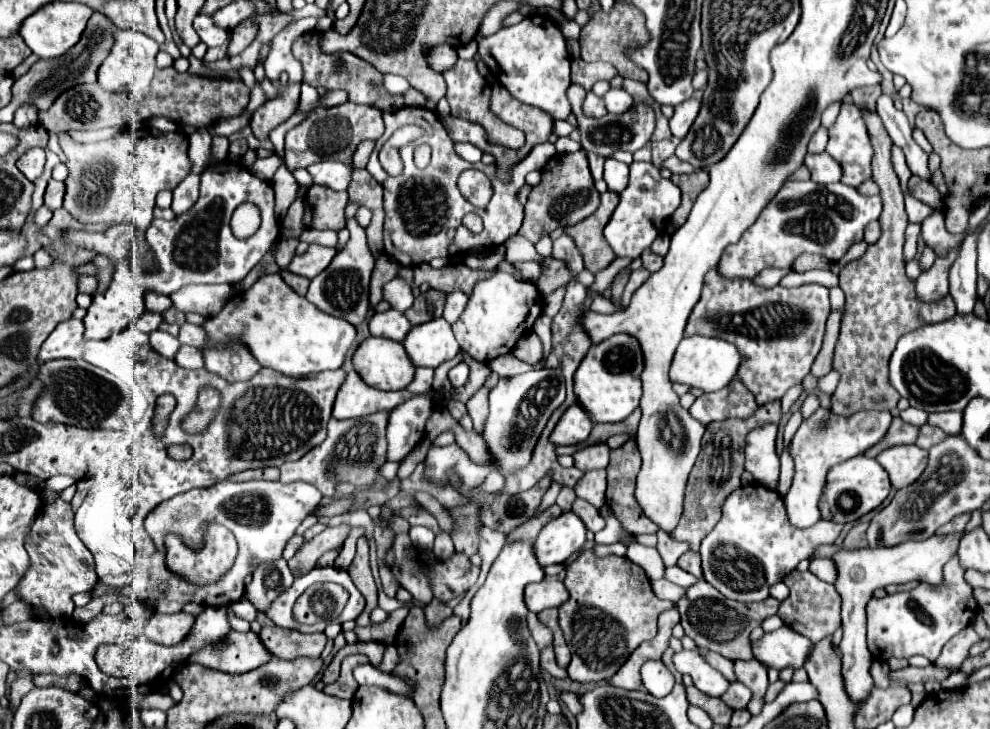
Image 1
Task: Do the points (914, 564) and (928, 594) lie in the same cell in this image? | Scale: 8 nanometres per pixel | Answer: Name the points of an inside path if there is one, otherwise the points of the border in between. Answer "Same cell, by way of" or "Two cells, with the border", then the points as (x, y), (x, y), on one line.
Two cells, with the border (919, 582), (926, 582), (935, 586), (945, 585), (945, 579), (943, 574), (944, 565), (955, 554), (957, 554)

